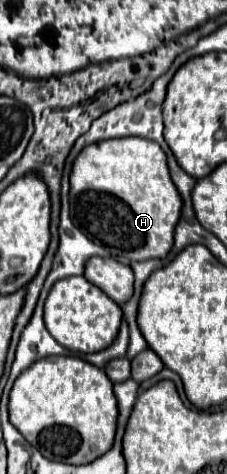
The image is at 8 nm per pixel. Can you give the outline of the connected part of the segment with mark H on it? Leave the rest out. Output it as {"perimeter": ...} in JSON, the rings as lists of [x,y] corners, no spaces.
{"perimeter":[[[127,137],[109,139],[85,147],[73,163],[71,171],[71,207],[75,211],[75,225],[93,241],[109,251],[111,257],[123,257],[127,261],[165,259],[173,249],[175,227],[181,219],[183,199],[171,179],[167,155],[155,141]]]}

